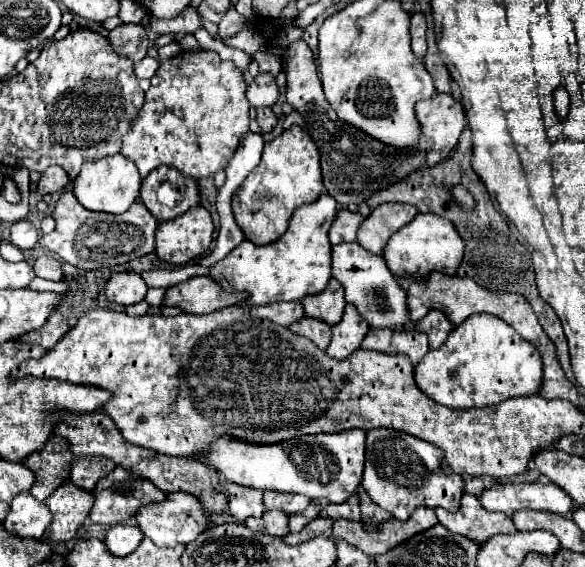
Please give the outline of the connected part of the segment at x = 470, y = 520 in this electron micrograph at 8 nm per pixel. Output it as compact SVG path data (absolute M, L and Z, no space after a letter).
M463 494L461 506L457 512L447 512L443 508L435 508L439 524L449 528L449 532L467 536L473 542L485 542L489 536L495 534L513 534L517 532L515 524L511 522L509 516L501 512L485 512L481 508L479 500L471 494Z

